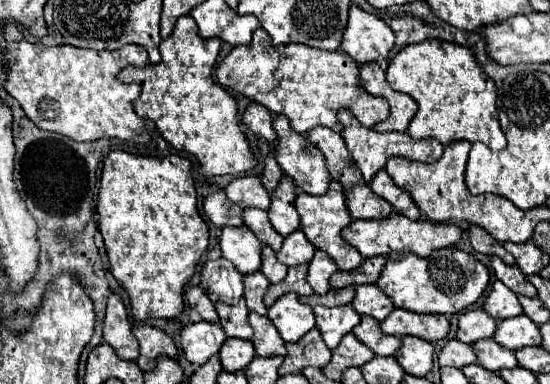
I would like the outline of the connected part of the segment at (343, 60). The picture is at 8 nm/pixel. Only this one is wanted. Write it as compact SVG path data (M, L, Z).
M256 29L250 45L236 45L218 65L216 79L222 87L234 89L248 99L264 105L268 111L286 115L290 127L300 135L322 125L332 131L338 129L336 113L340 109L352 111L352 115L364 125L372 127L384 121L390 113L386 99L372 97L360 85L358 65L342 51L318 51L306 45L274 47L264 29Z

